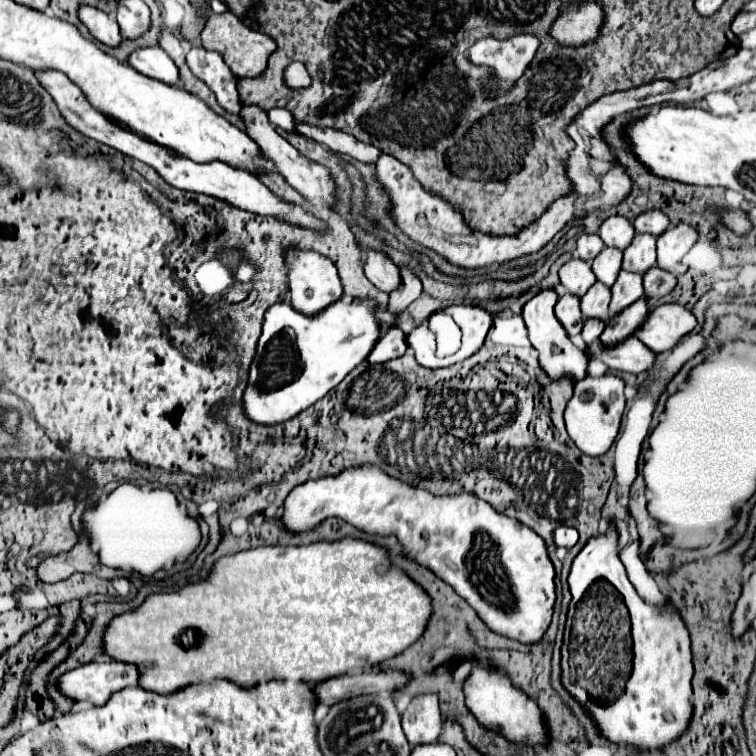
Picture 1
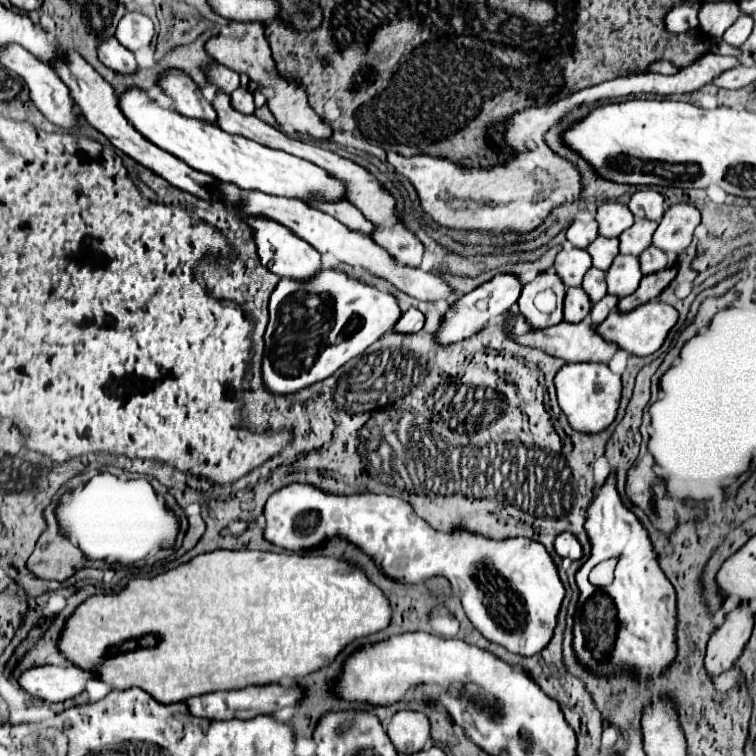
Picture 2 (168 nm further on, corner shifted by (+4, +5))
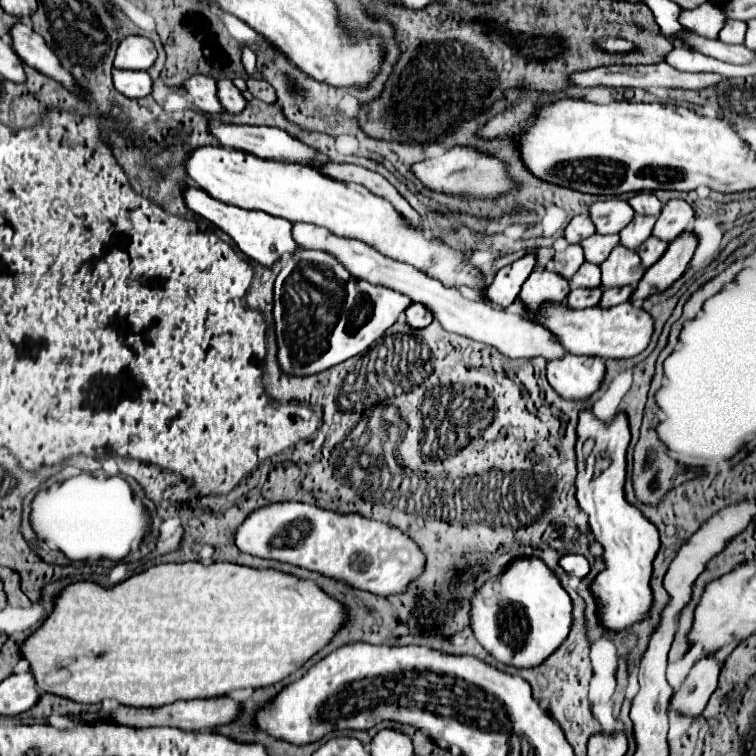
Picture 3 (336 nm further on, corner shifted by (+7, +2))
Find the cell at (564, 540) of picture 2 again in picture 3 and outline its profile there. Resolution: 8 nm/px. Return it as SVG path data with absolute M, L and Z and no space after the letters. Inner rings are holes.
M564 555L560 559L560 567L568 573L568 575L576 575L578 579L584 579L588 573L590 573L590 565L588 565L588 559L582 557L582 555Z

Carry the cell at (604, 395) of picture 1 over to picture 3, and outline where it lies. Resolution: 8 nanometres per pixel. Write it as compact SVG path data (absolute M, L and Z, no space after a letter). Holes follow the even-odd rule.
M564 355L552 359L546 365L548 383L564 399L586 399L590 397L604 379L604 359L600 357L578 357Z

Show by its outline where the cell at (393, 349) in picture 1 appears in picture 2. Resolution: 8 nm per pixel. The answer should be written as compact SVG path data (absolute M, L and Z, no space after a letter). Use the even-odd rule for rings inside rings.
M409 308L407 312L401 314L397 324L393 326L393 332L397 332L397 334L413 334L413 332L423 328L423 322L425 322L425 316L417 308Z

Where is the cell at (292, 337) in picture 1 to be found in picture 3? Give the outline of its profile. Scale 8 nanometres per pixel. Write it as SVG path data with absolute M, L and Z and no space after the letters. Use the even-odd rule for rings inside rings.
M298 247L274 285L278 363L284 373L314 375L366 353L410 303L404 293L352 277L334 255Z

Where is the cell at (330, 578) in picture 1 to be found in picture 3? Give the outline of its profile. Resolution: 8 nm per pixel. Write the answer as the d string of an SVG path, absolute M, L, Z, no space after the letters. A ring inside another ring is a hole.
M198 561L162 563L138 575L132 575L130 579L110 589L94 581L78 581L78 583L66 585L54 601L54 611L20 645L20 655L30 663L30 673L36 681L36 687L44 693L66 697L76 703L102 703L104 699L116 699L118 703L128 707L162 707L174 701L212 699L236 689L246 689L246 687L256 689L256 687L266 687L276 681L282 681L292 671L302 667L314 653L318 653L334 637L334 633L344 625L344 621L346 621L344 609L340 609L336 601L330 599L324 591L320 591L318 585L312 581L304 581L274 569L252 569L252 567L234 565L234 563L212 563L212 565L202 565Z

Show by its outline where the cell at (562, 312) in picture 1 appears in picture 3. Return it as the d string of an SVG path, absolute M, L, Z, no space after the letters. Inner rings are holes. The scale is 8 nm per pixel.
M604 287L596 289L572 289L570 295L566 297L568 307L572 309L586 309L586 307L596 307L600 303L600 297L604 293Z

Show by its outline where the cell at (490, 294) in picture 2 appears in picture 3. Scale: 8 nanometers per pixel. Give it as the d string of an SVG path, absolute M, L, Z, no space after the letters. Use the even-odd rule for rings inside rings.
M526 253L522 259L518 259L512 265L506 265L504 269L500 269L494 275L492 285L488 285L488 299L494 305L508 307L518 297L520 287L528 279L528 275L532 273L534 265L536 265L536 255Z

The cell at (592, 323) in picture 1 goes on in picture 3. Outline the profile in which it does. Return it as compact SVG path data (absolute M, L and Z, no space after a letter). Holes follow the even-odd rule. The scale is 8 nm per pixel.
M632 285L606 289L606 291L604 291L604 297L602 297L602 301L600 301L600 307L614 307L614 305L624 303L624 301L628 301L628 299L632 297L632 291L634 291Z

